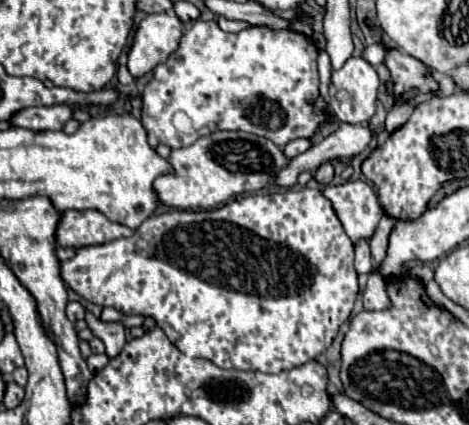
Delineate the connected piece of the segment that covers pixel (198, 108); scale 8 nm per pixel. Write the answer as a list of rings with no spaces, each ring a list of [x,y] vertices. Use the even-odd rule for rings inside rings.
[[[194,20],[194,24],[182,34],[178,50],[174,50],[174,54],[170,54],[166,62],[154,68],[152,80],[142,92],[140,122],[148,132],[150,146],[188,146],[198,136],[206,136],[214,130],[242,130],[258,134],[262,138],[270,138],[280,148],[284,148],[290,140],[296,138],[312,138],[316,128],[324,122],[324,118],[316,114],[314,106],[308,104],[308,100],[318,94],[320,86],[316,58],[318,48],[314,46],[314,42],[294,30],[274,30],[266,26],[256,26],[230,34],[222,32],[216,20]],[[178,112],[184,112],[190,118],[192,128],[188,132],[176,130],[172,118]]]

